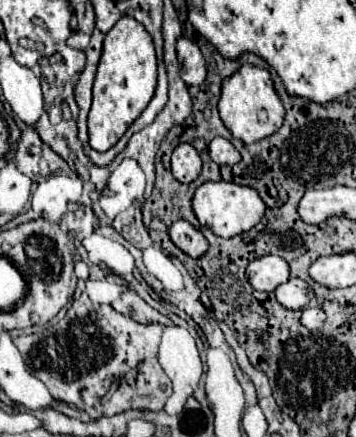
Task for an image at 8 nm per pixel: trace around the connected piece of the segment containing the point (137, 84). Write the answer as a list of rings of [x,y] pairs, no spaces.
[[[123,16],[107,32],[103,54],[93,82],[93,104],[89,112],[89,144],[97,152],[107,152],[125,134],[129,124],[147,108],[157,84],[157,60],[151,36],[131,16]]]

